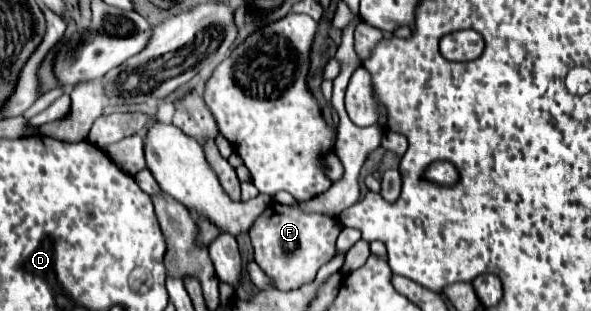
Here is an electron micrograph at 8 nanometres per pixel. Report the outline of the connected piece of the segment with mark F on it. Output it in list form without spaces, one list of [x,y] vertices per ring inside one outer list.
[[[270,203],[260,219],[256,219],[256,225],[250,233],[254,259],[262,271],[274,279],[276,289],[298,289],[304,283],[312,283],[318,269],[334,257],[334,245],[340,231],[342,223],[332,215],[306,213],[294,205]]]

